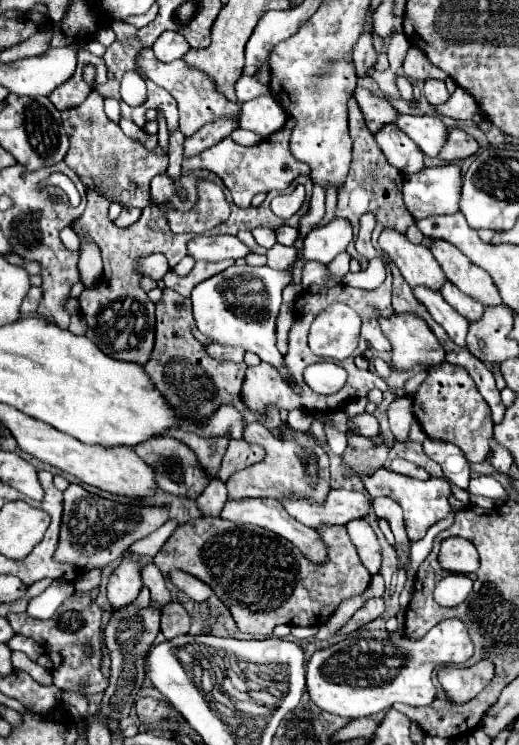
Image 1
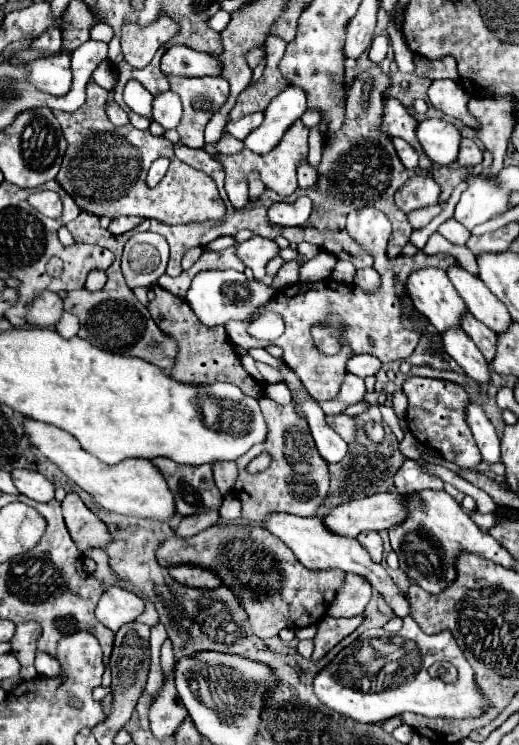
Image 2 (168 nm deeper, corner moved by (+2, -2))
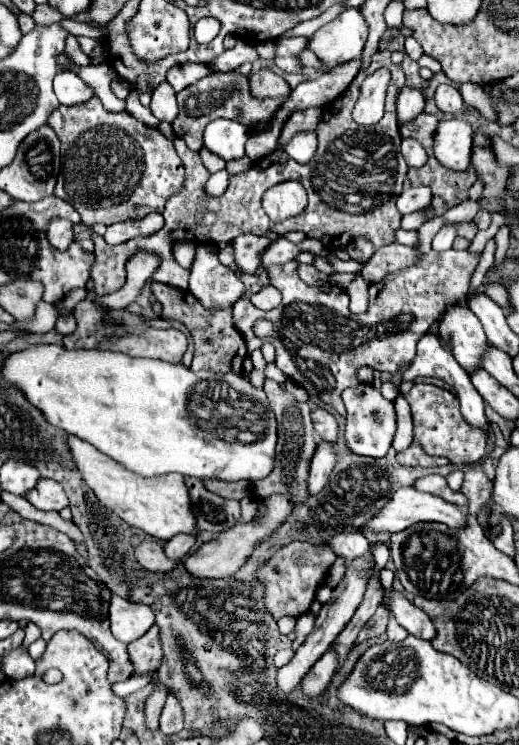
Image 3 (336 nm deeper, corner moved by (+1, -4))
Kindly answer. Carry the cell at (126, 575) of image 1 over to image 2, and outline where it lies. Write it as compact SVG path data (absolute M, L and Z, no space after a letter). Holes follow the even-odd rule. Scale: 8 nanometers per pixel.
M108 586L96 606L96 618L106 628L116 632L122 624L134 622L142 610L144 602L134 592L122 590L118 586Z

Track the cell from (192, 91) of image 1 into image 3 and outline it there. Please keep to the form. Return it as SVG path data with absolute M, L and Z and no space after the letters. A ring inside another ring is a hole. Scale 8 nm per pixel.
M235 70L233 72L215 72L215 74L209 74L209 78L201 78L201 82L187 86L185 90L181 90L181 94L177 94L179 114L171 126L173 126L175 134L187 142L187 146L191 150L201 150L203 128L211 120L229 118L229 120L237 120L237 122L249 126L249 130L253 130L253 132L263 130L273 120L273 114L277 112L281 102L285 102L285 98L251 98L249 78Z

